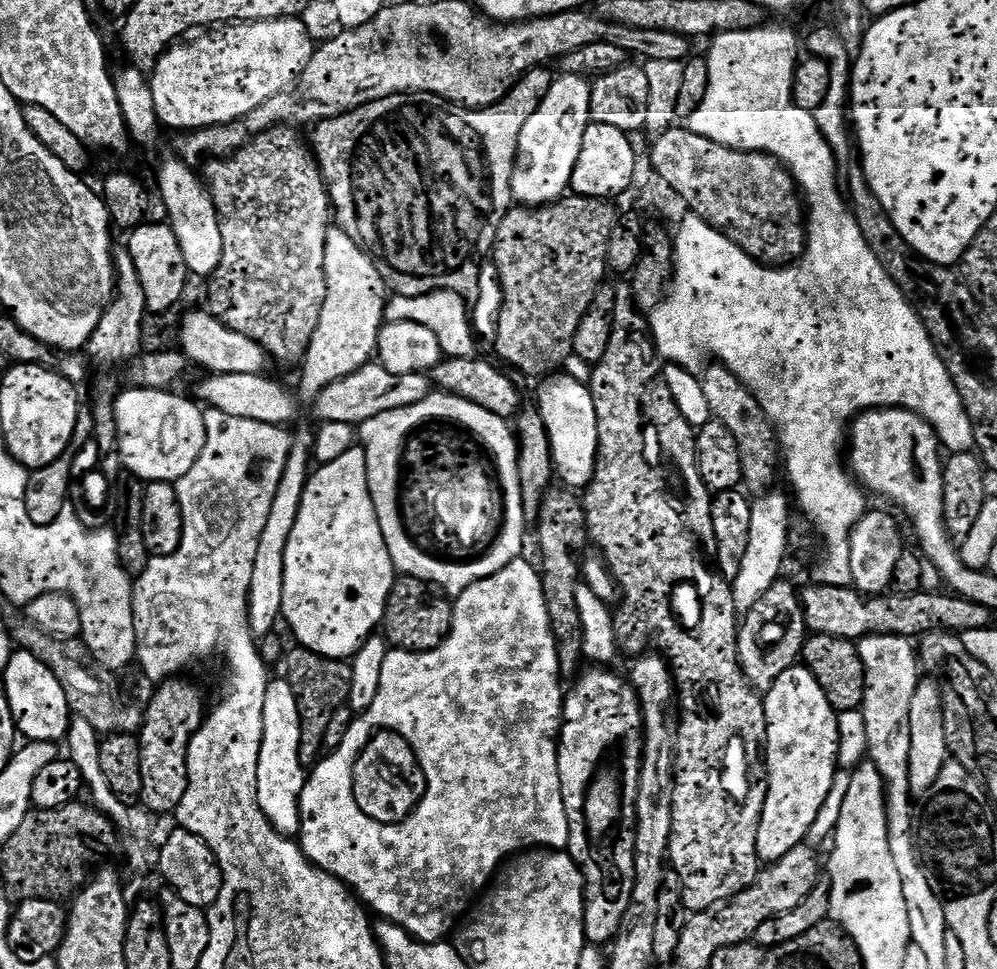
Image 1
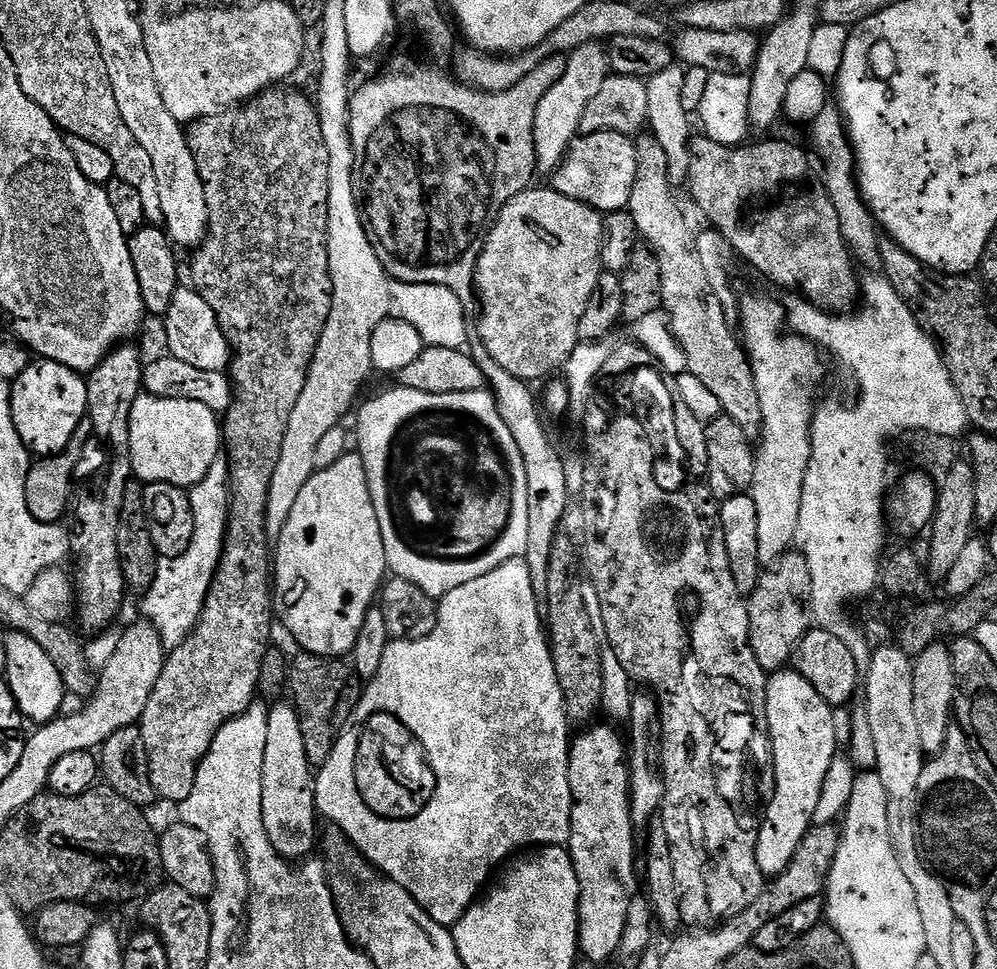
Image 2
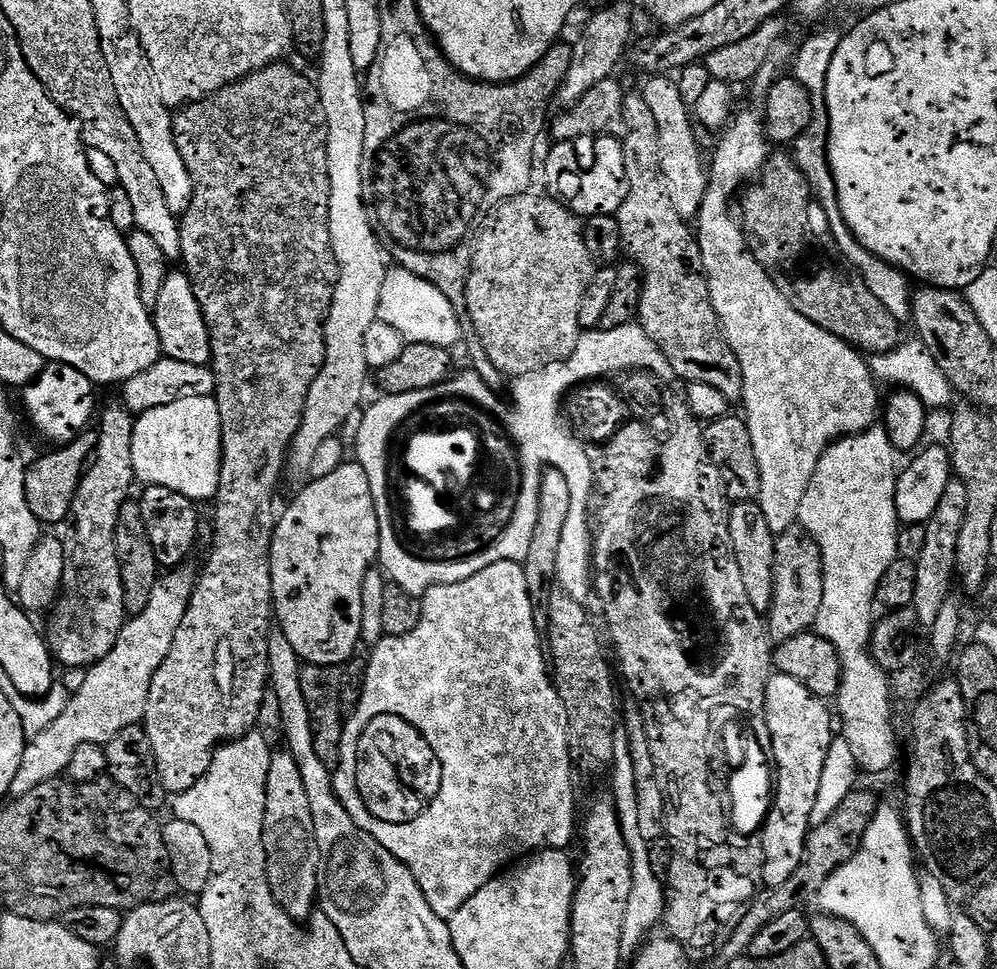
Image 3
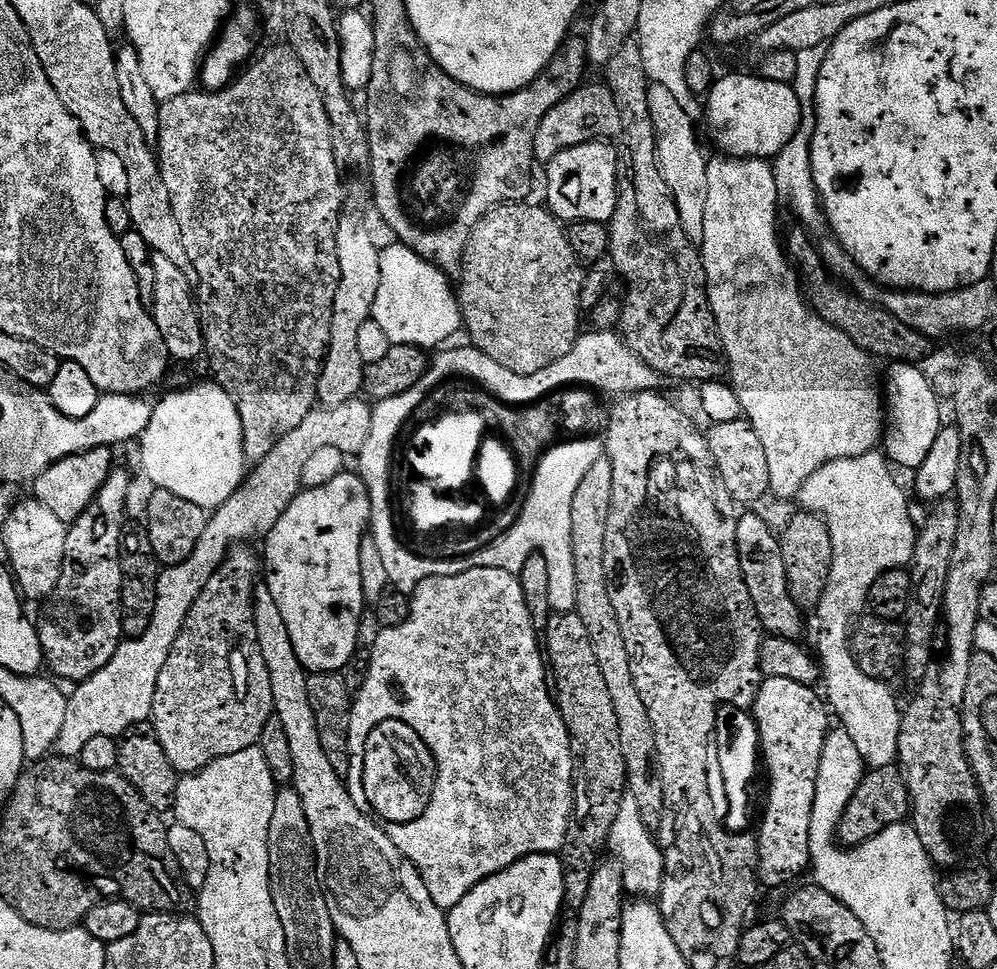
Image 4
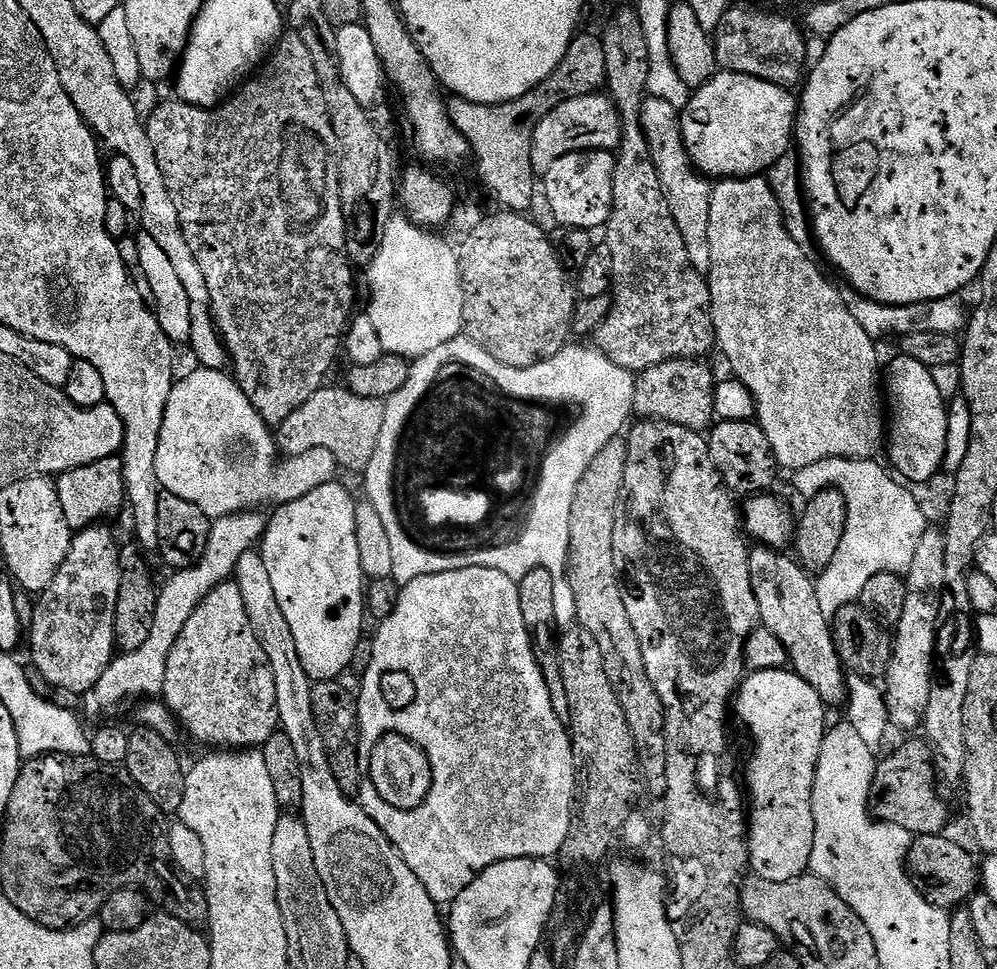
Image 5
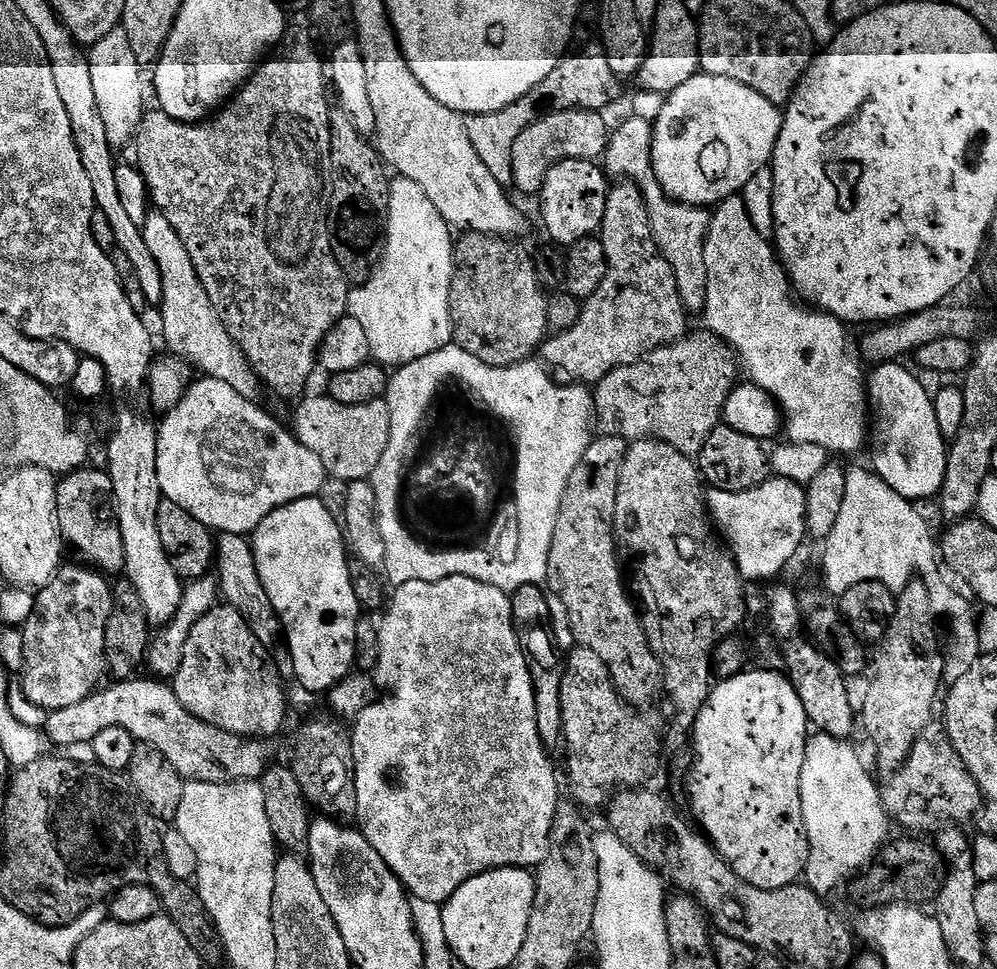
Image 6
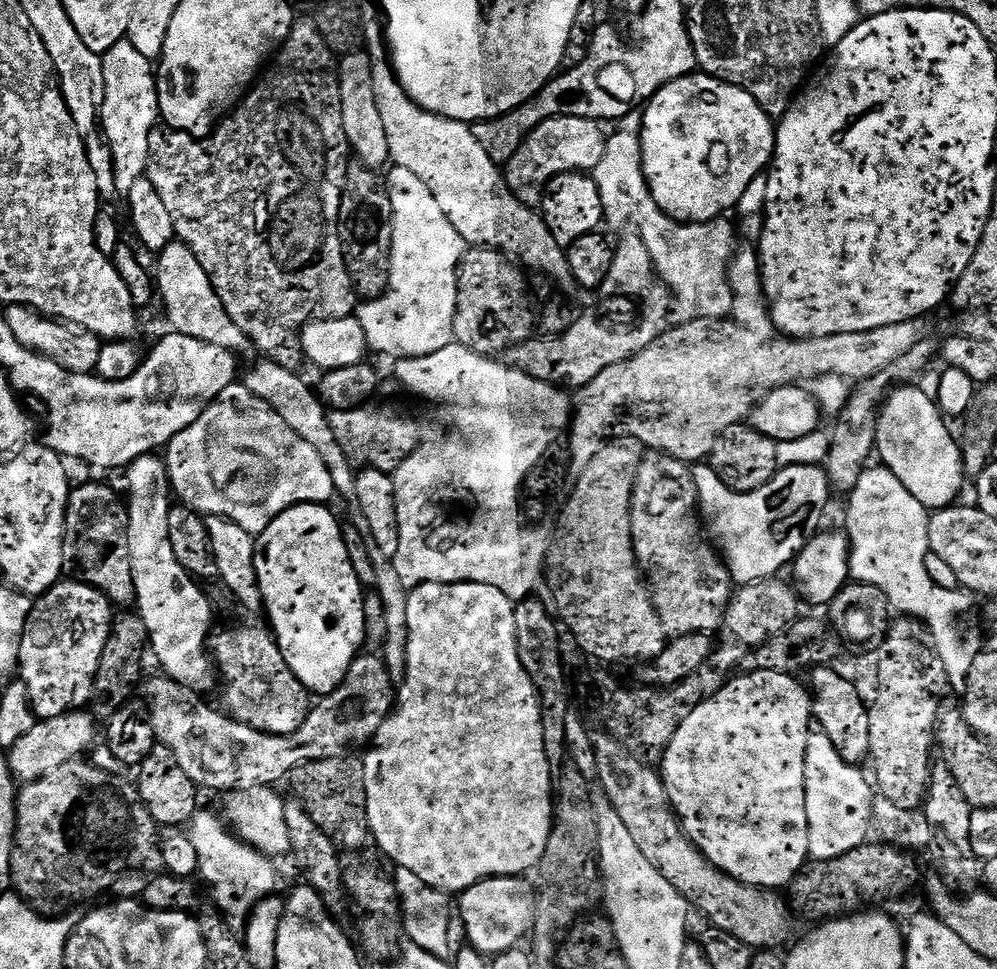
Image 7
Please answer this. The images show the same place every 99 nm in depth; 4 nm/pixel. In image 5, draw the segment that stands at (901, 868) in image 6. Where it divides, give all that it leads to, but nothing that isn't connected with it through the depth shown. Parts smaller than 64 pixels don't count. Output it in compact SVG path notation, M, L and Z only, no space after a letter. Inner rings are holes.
M948 834L915 837L912 849L908 851L906 871L925 899L945 910L956 910L967 905L981 887L978 860L958 841L951 840Z

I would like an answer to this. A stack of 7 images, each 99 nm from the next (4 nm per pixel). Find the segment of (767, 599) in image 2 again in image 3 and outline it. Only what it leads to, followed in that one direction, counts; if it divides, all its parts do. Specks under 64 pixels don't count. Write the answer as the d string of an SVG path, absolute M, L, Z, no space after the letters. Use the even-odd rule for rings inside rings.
M799 526L787 528L776 538L774 554L774 586L772 587L772 605L766 613L766 628L777 641L794 638L794 634L802 634L815 629L818 610L822 610L822 590L824 589L824 567L818 542L809 532Z

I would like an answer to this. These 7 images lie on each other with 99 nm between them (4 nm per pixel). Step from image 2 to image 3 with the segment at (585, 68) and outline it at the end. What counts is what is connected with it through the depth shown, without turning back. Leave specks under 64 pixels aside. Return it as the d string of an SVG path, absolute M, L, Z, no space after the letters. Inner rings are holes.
M609 3L608 7L599 9L588 20L584 33L572 44L570 71L566 73L566 82L560 87L559 103L564 106L576 104L598 82L609 79L612 72L625 59L632 36L632 8L628 4Z

